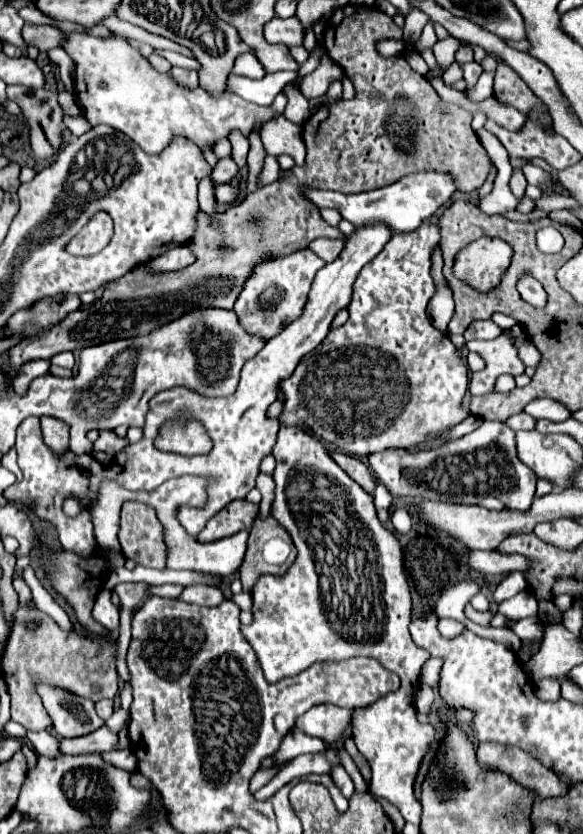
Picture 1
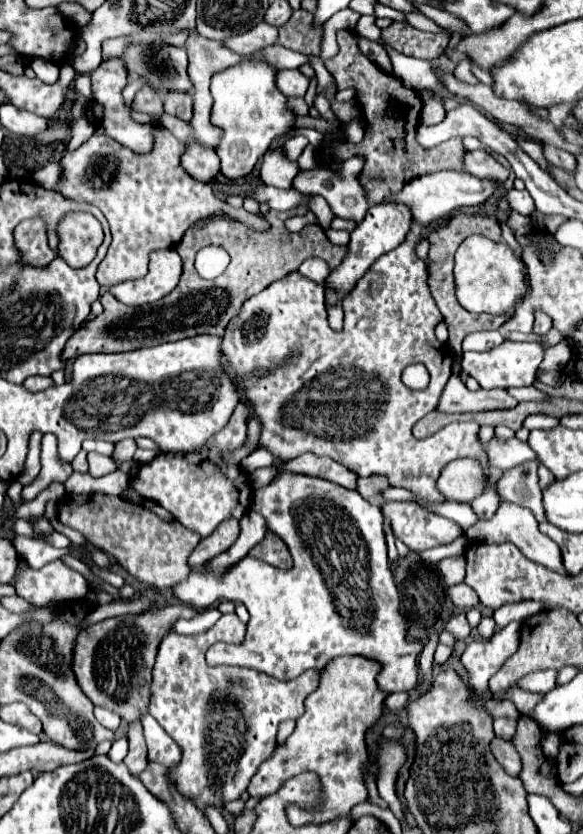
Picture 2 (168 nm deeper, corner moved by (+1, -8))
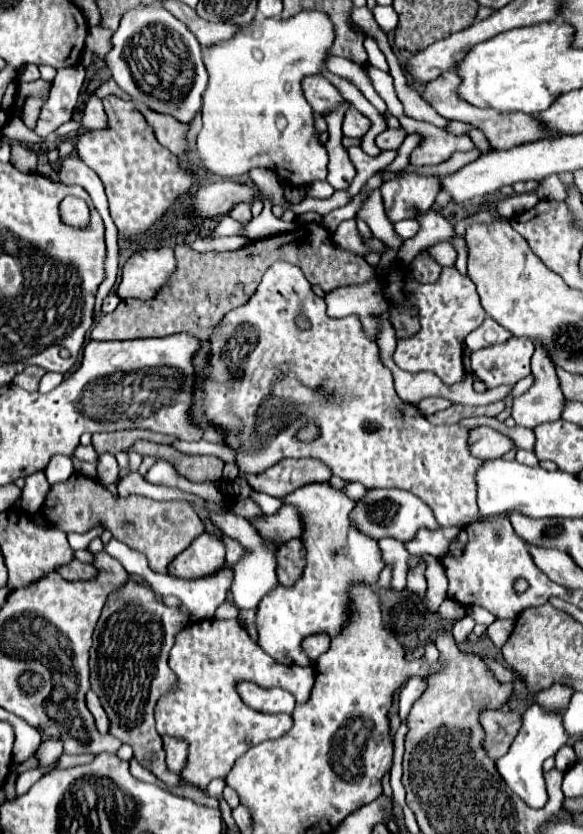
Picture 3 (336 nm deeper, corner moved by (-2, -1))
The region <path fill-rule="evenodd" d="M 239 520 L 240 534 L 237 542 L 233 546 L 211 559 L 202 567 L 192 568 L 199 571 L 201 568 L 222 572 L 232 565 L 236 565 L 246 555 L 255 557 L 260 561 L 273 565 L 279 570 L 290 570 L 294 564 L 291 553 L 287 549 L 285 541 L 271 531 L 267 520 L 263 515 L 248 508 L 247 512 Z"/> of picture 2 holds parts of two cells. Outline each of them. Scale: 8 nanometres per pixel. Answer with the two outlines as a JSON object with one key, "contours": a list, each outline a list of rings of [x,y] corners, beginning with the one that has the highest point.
{"contours":[[[[248,508],[243,517],[238,520],[240,534],[237,542],[233,544],[228,551],[217,555],[217,557],[211,559],[206,565],[192,568],[193,571],[199,571],[201,568],[208,568],[208,570],[222,572],[228,569],[228,567],[232,567],[232,565],[236,565],[237,562],[246,557],[252,547],[264,540],[264,537],[267,536],[267,532],[271,531],[265,517],[250,508]]],[[[272,531],[267,532],[264,540],[252,547],[248,555],[265,563],[269,563],[269,565],[273,565],[272,567],[279,570],[290,570],[294,564],[285,541]]]]}

